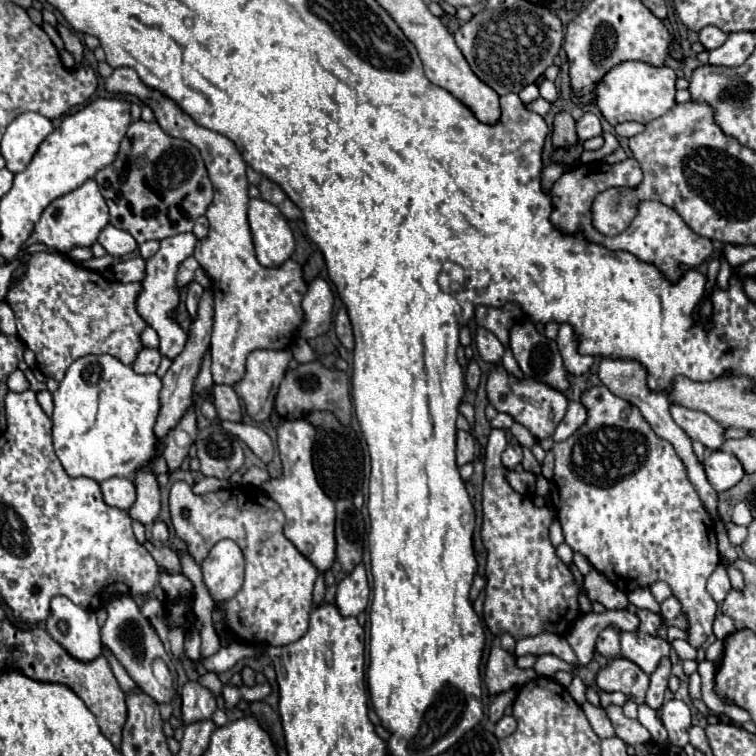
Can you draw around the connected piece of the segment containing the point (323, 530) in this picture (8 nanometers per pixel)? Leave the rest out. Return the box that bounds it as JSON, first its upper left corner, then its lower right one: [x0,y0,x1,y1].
[261,419,335,571]

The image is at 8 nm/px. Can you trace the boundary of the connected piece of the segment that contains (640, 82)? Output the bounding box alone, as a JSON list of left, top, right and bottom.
[595,61,677,125]

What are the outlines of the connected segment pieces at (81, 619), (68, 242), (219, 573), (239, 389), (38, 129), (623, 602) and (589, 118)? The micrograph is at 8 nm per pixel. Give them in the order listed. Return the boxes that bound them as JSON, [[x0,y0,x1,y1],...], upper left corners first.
[[45,595,101,661],[23,179,109,253],[201,540,243,601],[233,349,291,421],[1,113,53,173],[585,569,629,611],[577,113,601,141]]

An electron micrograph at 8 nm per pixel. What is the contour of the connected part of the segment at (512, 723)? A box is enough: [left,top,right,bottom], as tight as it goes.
[495,715,517,739]

